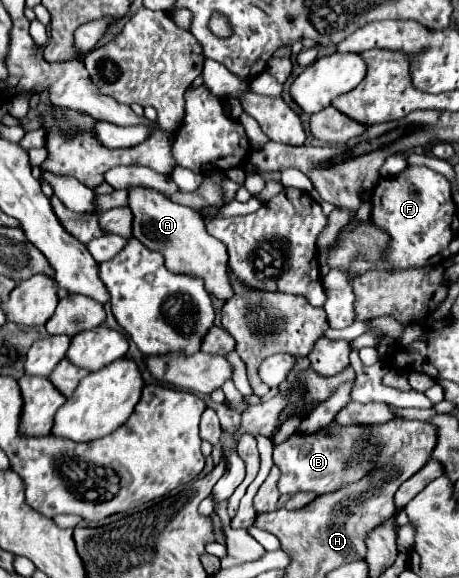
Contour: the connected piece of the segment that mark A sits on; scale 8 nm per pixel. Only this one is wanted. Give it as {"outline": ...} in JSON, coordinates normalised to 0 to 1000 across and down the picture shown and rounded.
{"outline":[[[281,322],[281,360],[290,363],[290,408],[307,415],[325,433],[351,436],[359,446],[359,460],[386,474],[416,471],[447,484],[451,505],[473,512],[477,519],[499,519],[508,512],[508,498],[495,478],[495,433],[490,426],[464,412],[447,398],[447,384],[438,370],[412,356],[394,356],[368,346],[355,332],[316,322]]]}

